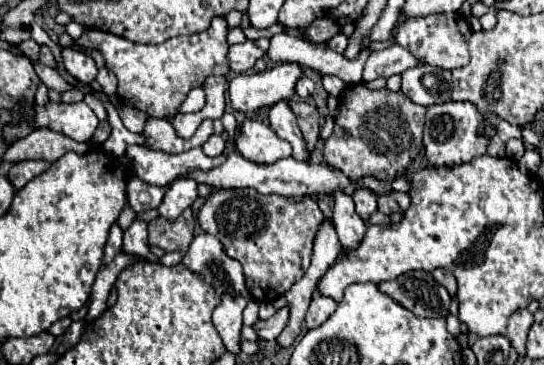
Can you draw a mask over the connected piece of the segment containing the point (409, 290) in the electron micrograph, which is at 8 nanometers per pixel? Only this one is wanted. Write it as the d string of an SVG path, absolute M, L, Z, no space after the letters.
M405 272L391 282L381 282L379 290L387 292L387 296L415 316L435 318L449 314L449 292L437 284L429 272Z

